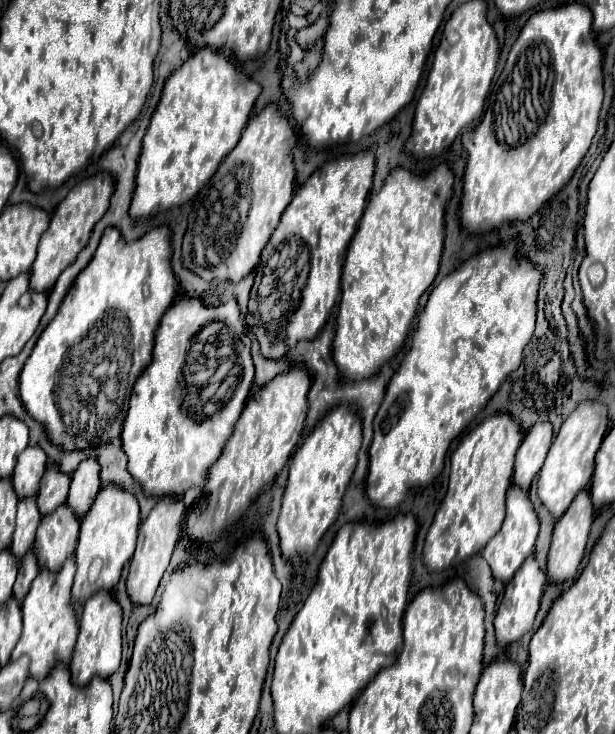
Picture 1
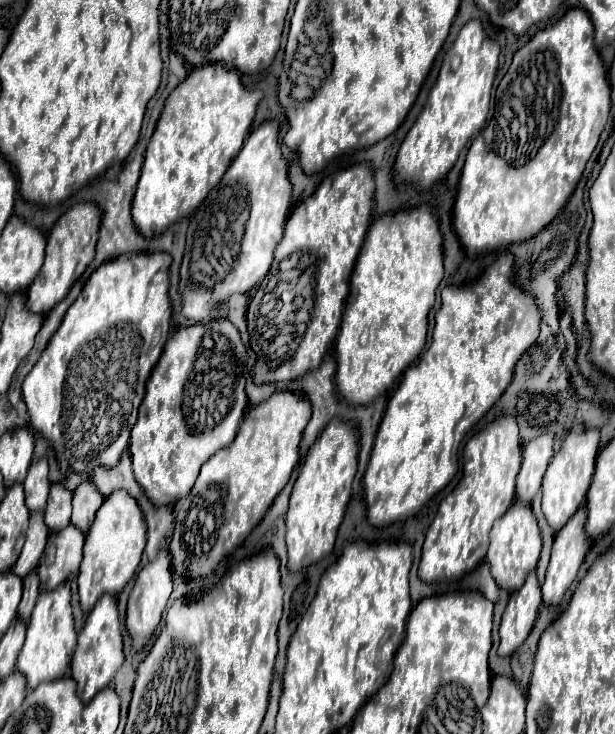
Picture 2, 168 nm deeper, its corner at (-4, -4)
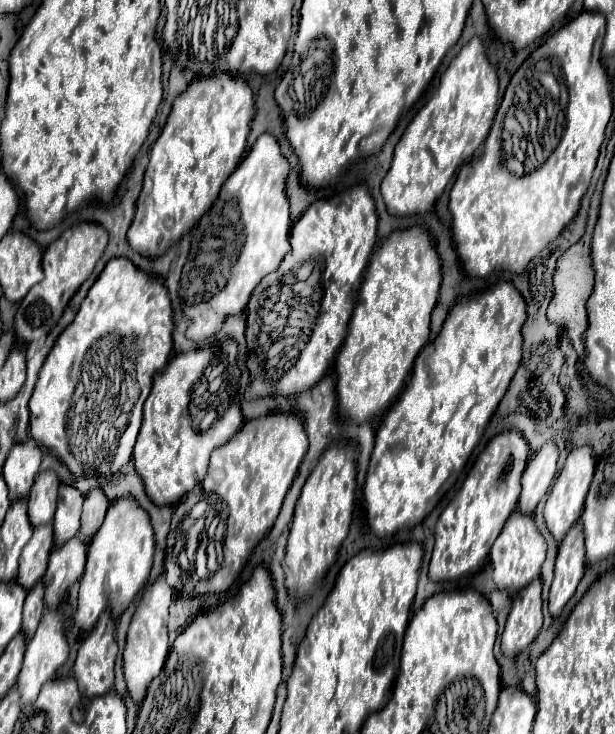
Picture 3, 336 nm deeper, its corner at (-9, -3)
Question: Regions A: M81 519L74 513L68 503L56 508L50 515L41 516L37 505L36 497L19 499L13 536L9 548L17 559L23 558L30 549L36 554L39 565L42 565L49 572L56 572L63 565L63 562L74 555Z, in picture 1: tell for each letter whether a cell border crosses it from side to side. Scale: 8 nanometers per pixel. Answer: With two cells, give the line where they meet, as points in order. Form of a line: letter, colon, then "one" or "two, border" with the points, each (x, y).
A: two, border (43, 516), (37, 525), (32, 548)

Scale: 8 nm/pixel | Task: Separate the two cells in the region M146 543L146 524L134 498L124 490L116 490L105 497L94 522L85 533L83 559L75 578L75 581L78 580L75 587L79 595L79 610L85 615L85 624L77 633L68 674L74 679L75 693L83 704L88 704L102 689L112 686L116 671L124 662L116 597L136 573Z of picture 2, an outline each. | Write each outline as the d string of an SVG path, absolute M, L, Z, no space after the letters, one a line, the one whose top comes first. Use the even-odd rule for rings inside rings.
M116 490L105 500L96 513L90 529L85 533L83 559L76 575L75 587L79 595L79 610L85 616L89 614L102 595L117 597L133 578L145 553L147 529L142 511L132 496L124 490Z
M111 594L102 595L94 609L85 616L85 624L77 633L76 649L72 655L68 674L74 679L75 693L83 704L88 704L102 689L112 686L116 671L120 669L125 659L116 601Z

